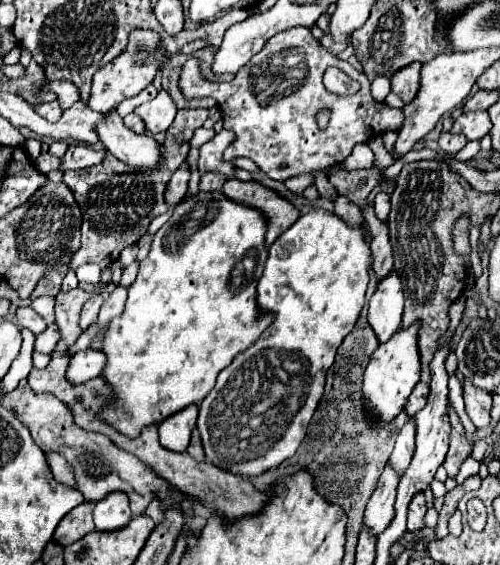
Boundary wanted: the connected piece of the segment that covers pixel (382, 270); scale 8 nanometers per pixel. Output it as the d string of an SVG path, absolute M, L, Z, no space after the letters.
M372 205L368 209L364 209L362 213L368 221L372 235L374 235L372 245L370 245L372 269L376 273L376 279L382 281L384 277L388 277L392 273L392 247L390 247L390 241L388 241L388 227L386 227L386 223L376 219Z

